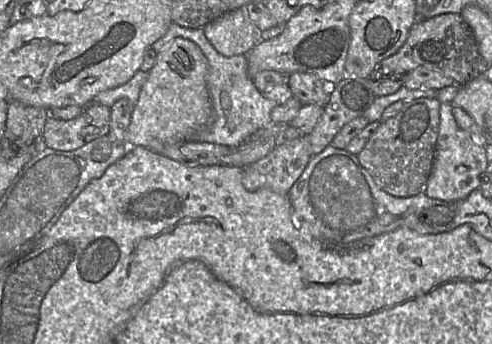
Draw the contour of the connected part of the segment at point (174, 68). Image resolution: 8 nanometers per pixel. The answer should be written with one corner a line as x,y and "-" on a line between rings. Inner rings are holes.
177,37
164,46
157,52
155,64
134,104
124,143
153,151
169,144
195,142
194,136
212,117
207,73
207,59
194,42

